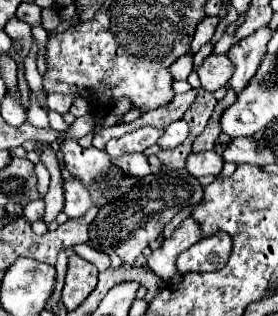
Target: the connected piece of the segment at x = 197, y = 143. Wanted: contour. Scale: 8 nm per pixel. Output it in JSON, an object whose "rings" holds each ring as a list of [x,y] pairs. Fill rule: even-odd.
{"rings":[[[227,88],[225,98],[221,102],[217,102],[217,106],[215,106],[215,110],[213,110],[213,114],[211,114],[207,126],[205,126],[205,130],[193,140],[193,152],[211,150],[215,146],[215,142],[217,142],[217,138],[221,134],[221,130],[219,130],[219,118],[223,114],[223,110],[227,110],[227,106],[231,106],[231,102],[235,102],[235,98],[237,98],[235,90]]]}

